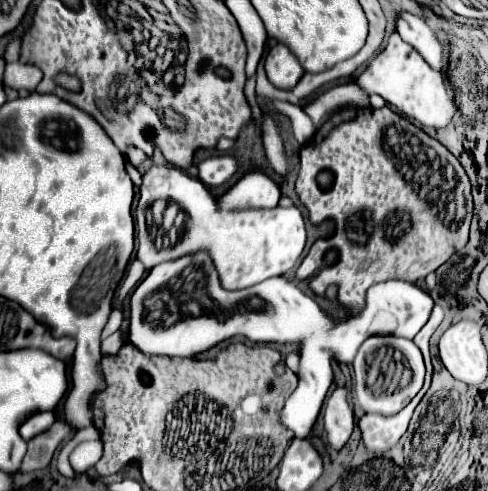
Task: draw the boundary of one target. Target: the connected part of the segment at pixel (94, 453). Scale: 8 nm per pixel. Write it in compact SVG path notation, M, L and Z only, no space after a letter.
M83 441L83 443L79 443L73 449L71 457L69 457L73 471L77 475L85 473L89 467L93 467L101 459L101 453L103 453L103 443L101 441Z

